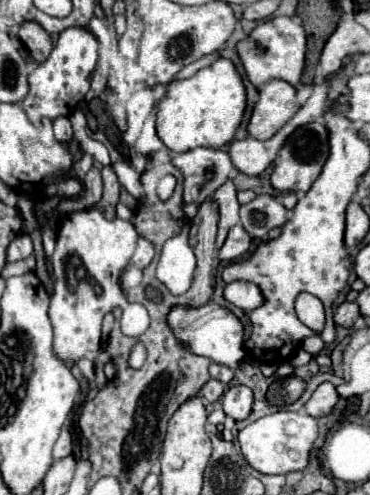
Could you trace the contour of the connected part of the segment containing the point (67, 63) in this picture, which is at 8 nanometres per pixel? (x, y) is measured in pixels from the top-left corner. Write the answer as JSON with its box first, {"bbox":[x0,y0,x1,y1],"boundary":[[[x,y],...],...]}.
{"bbox":[22,28,98,128],"boundary":[[[66,28],[64,32],[60,32],[48,60],[42,62],[42,66],[36,66],[28,76],[30,92],[22,100],[22,108],[26,110],[34,126],[40,128],[42,118],[54,120],[58,116],[68,116],[72,112],[70,102],[84,100],[86,92],[90,90],[90,76],[96,68],[96,60],[98,60],[98,42],[88,28]]]}

